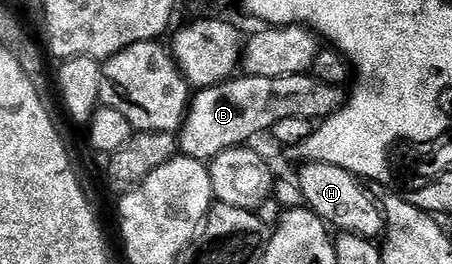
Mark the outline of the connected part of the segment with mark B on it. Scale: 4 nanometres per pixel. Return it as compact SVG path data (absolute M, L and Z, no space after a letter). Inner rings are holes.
M309 73L279 78L235 76L191 97L180 131L180 150L183 155L206 164L220 156L220 152L253 143L257 134L273 131L280 120L292 116L324 120L341 109L347 98L343 87L324 84Z

